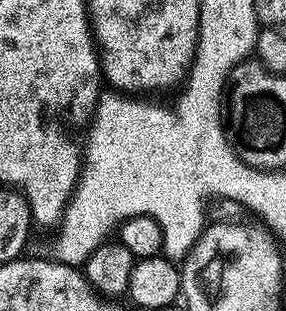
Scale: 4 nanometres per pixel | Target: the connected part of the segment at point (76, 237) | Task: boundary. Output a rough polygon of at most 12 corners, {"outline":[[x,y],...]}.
{"outline":[[235,59],[192,63],[175,107],[100,94],[53,255],[86,264],[148,215],[163,251],[250,166],[219,129]]}

